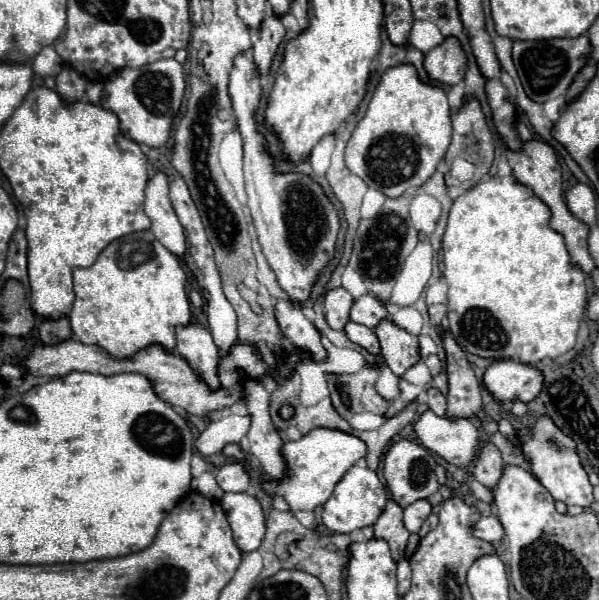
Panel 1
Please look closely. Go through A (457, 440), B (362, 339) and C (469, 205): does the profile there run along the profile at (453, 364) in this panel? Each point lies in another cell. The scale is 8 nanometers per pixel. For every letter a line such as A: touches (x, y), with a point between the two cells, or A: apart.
A: touches (459, 416)
B: apart
C: touches (455, 339)

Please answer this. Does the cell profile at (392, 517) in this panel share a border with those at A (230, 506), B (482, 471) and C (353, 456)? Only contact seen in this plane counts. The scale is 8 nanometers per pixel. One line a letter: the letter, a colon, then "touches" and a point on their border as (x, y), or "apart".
A: apart
B: apart
C: apart

